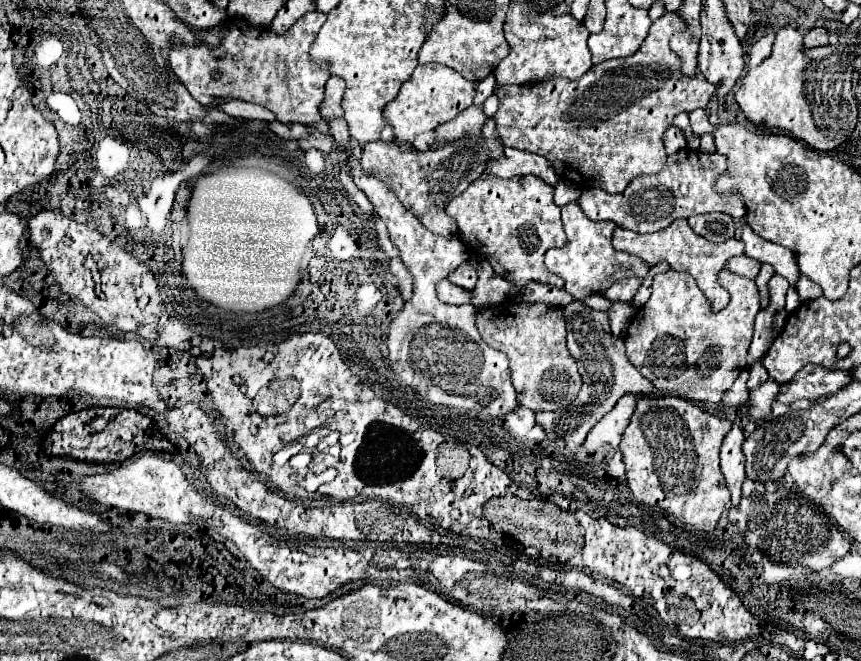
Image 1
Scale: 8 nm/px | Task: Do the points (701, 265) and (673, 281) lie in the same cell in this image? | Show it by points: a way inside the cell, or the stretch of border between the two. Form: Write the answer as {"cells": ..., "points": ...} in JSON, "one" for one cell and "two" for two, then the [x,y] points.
{"cells":"two","points":[[670,269],[693,276],[699,288],[710,300],[714,311],[721,311],[730,300],[729,293],[718,283],[717,278],[718,273],[725,267]]}

